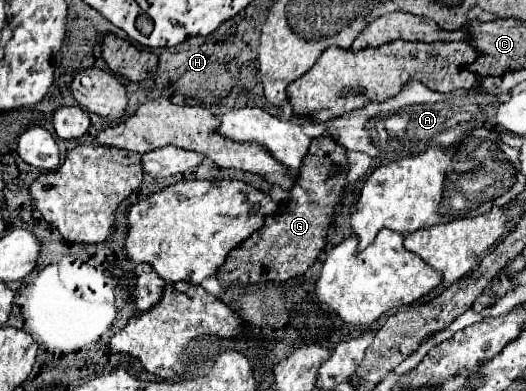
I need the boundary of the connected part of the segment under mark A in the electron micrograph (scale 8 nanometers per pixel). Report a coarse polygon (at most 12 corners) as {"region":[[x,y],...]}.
{"region":[[494,77],[466,97],[408,83],[326,127],[382,161],[488,127]]}

